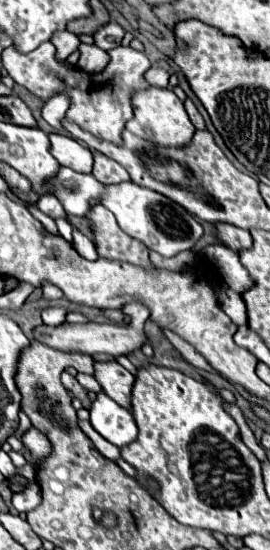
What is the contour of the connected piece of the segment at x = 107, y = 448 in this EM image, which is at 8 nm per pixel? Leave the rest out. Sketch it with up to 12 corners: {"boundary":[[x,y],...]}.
{"boundary":[[80,421],[82,431],[94,447],[110,461],[120,457],[120,449],[98,435],[90,421]]}

